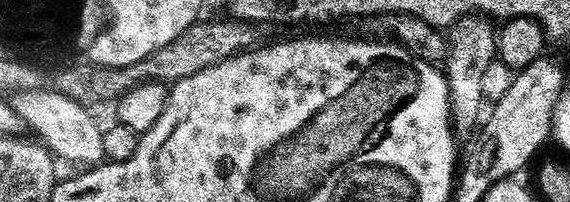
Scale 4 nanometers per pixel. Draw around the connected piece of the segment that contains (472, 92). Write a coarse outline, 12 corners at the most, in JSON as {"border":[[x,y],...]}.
{"border":[[489,19],[454,25],[444,64],[453,127],[483,119],[484,74],[498,55]]}

